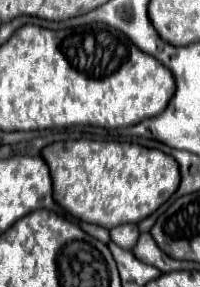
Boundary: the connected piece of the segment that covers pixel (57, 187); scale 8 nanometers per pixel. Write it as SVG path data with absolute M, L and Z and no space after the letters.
M62 141L44 147L42 157L50 167L50 175L54 179L54 197L60 207L64 207L72 217L96 223L100 227L112 229L122 223L140 223L150 217L160 205L164 205L180 185L180 165L172 155L162 153L158 149L148 149L134 143L118 143L118 141Z

